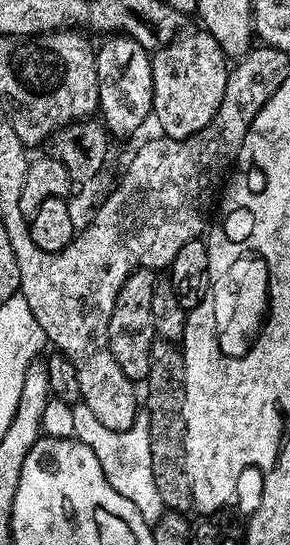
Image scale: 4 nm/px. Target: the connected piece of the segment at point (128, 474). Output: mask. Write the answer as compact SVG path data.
M72 405L73 416L75 417L75 435L79 441L84 442L101 460L101 468L105 472L105 480L125 500L130 500L133 508L141 512L141 516L149 524L161 520L165 507L161 500L161 492L157 492L157 484L153 480L153 460L151 459L151 437L146 425L136 424L127 430L114 430L105 428L101 420L93 418L87 409L82 405Z

